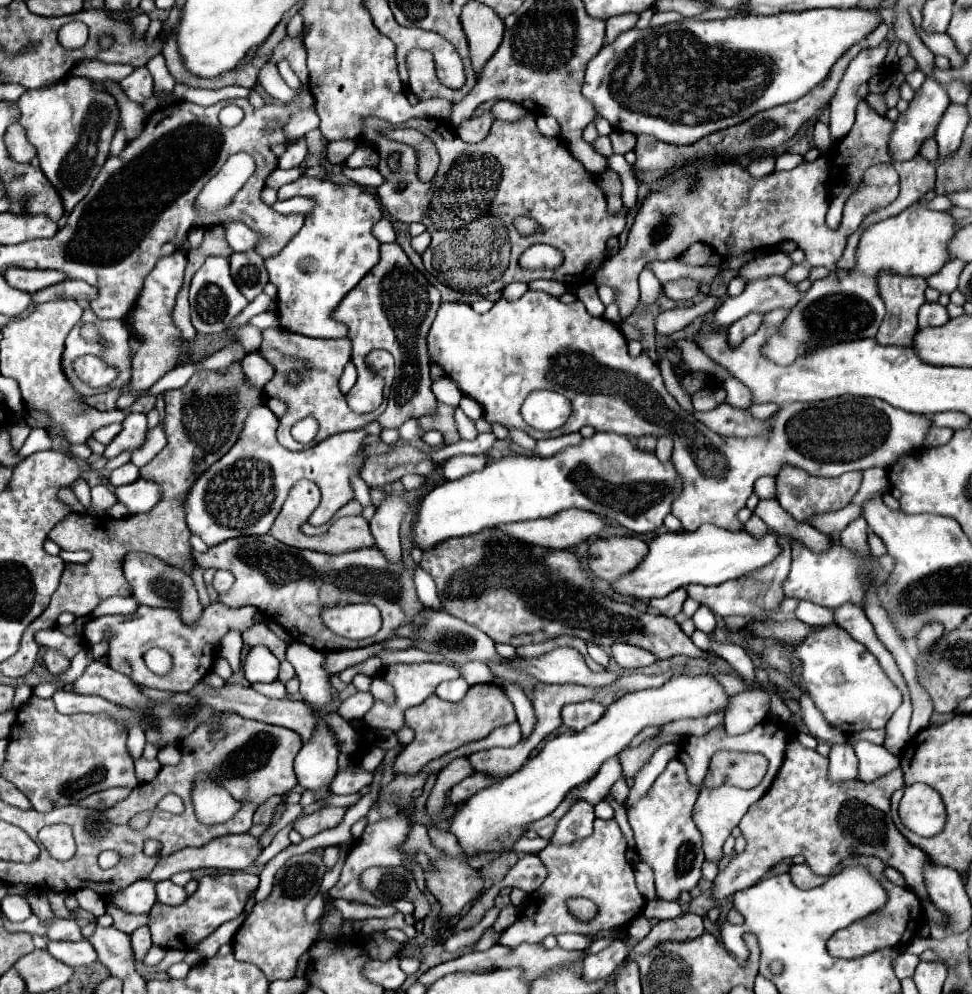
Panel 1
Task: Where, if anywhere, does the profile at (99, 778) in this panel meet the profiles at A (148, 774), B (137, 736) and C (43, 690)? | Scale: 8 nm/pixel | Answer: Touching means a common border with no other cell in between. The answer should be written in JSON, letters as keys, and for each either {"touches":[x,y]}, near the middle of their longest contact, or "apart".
{"A":{"touches":[135,773]},"B":{"touches":[127,746]},"C":{"touches":[40,697]}}

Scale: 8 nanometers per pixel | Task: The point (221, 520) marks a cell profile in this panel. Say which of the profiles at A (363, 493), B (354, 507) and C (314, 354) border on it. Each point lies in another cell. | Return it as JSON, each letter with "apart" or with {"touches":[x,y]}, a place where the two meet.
{"A":{"touches":[351,484]},"B":{"touches":[341,507]},"C":{"touches":[312,445]}}

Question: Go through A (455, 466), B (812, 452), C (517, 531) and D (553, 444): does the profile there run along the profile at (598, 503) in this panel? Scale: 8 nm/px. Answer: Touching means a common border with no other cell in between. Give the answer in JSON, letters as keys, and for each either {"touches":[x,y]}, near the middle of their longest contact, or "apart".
{"A":{"touches":[467,473]},"B":{"touches":[680,486]},"C":{"touches":[552,515]},"D":{"touches":[560,451]}}

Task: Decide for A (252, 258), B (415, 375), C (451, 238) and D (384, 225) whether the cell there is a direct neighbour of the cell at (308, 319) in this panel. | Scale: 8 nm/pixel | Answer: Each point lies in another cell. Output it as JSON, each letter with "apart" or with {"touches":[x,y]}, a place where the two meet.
{"A":{"touches":[266,270]},"B":{"touches":[350,291]},"C":{"touches":[380,202]},"D":{"touches":[372,232]}}

